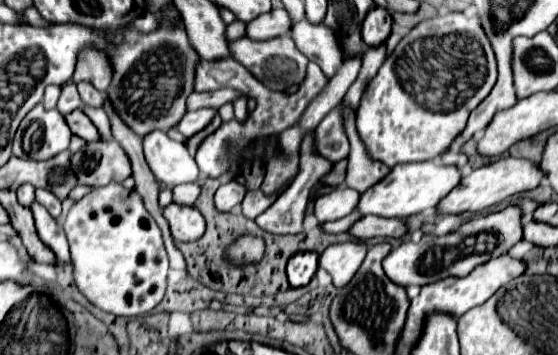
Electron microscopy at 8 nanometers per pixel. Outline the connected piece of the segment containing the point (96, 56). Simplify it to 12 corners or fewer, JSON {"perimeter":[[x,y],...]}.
{"perimeter":[[86,50],[74,72],[76,84],[90,82],[106,92],[112,68],[102,52]]}

